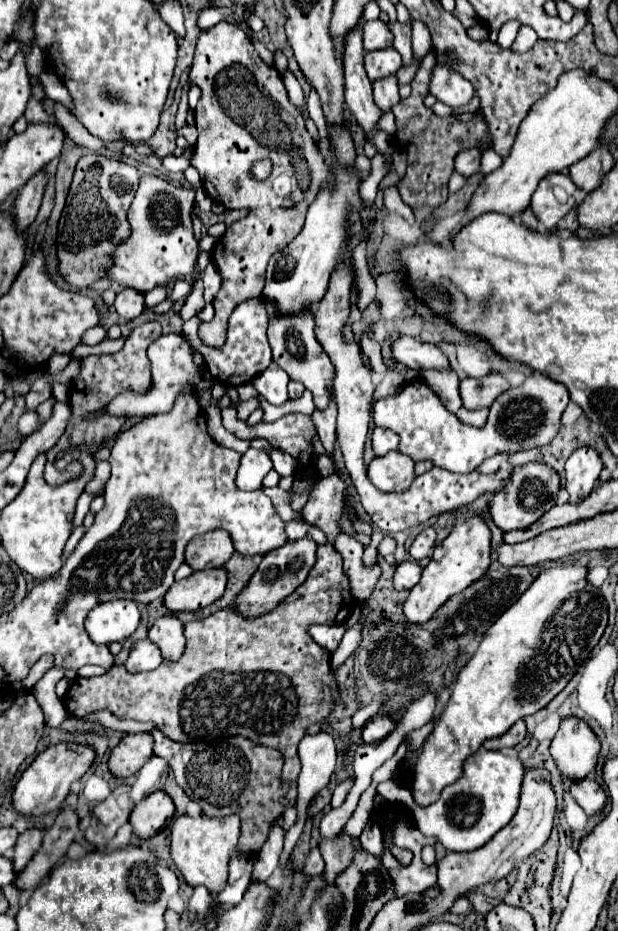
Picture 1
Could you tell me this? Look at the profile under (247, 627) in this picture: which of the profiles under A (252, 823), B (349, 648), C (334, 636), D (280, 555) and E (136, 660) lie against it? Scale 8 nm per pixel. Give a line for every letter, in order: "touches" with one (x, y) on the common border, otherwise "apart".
A: touches (225, 739)
B: touches (329, 661)
C: touches (315, 640)
D: touches (281, 600)
E: touches (141, 671)

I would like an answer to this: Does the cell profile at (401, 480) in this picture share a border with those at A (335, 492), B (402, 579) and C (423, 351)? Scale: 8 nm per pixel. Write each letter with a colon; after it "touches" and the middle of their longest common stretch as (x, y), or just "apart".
A: apart
B: apart
C: apart

